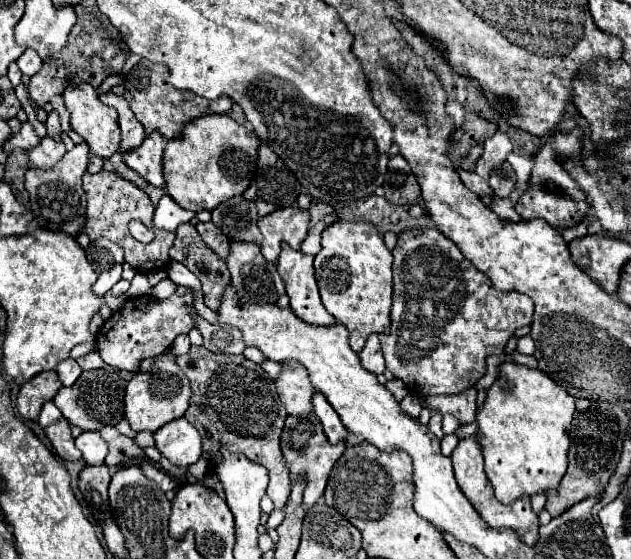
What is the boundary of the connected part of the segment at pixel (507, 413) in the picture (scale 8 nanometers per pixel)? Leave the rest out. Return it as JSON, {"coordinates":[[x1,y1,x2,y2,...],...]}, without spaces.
{"coordinates":[[503,362,499,366,499,378,487,390,485,402,477,408,477,440,485,458,485,474,495,488,495,496,503,504,511,504,519,496,547,492,559,486,567,470,567,450,569,450,569,428,575,412,575,398,567,394,565,388,557,386,541,370,531,370,517,362]]}

